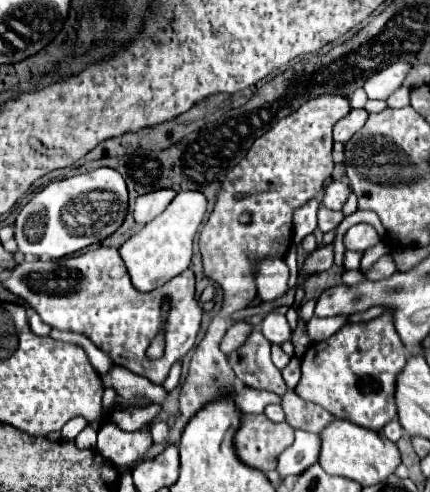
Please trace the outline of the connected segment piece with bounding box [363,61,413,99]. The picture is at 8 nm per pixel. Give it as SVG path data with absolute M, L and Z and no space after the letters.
M397 61L397 63L389 65L387 69L381 69L381 71L373 73L371 77L367 77L367 81L363 85L367 97L369 99L389 99L389 95L403 85L411 67L413 67L411 63Z

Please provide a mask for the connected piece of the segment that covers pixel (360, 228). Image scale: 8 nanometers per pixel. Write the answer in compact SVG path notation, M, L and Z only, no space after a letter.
M357 223L345 233L343 243L345 243L345 249L351 249L351 251L367 251L369 247L375 247L379 243L379 235L371 225Z

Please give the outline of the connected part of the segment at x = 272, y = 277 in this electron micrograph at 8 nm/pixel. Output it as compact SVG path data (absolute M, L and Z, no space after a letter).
M283 259L257 263L257 293L261 301L275 301L289 291L289 267Z

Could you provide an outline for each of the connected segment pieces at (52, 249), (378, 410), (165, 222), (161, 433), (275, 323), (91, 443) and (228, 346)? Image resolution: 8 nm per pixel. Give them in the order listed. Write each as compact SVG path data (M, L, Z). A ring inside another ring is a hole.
M99 167L69 179L53 181L21 209L15 221L15 239L25 255L59 259L113 235L125 221L129 193L125 179L111 167Z
M385 309L371 321L343 325L327 341L313 343L301 359L301 381L295 393L303 401L321 405L337 419L351 421L367 429L381 429L397 417L395 383L407 363L405 345L393 323L395 311Z
M181 191L159 217L149 221L139 233L129 237L119 247L119 253L131 275L131 281L139 291L157 289L189 267L193 255L193 239L199 225L203 223L205 213L207 213L207 199L201 191Z
M155 421L151 427L151 433L153 433L155 443L163 443L169 437L169 425L163 421Z
M269 313L265 319L263 319L263 325L261 325L261 333L275 345L281 345L285 341L291 339L291 327L287 323L285 315L279 315L279 313Z
M87 425L77 437L75 437L75 445L79 449L95 449L97 443L97 431L93 429L93 425Z
M237 321L237 323L233 323L229 329L227 329L227 333L225 333L225 337L223 337L223 341L221 341L221 351L223 353L233 353L233 351L237 351L243 343L245 343L245 339L247 339L247 335L253 331L253 325L251 323L245 323L245 321Z

